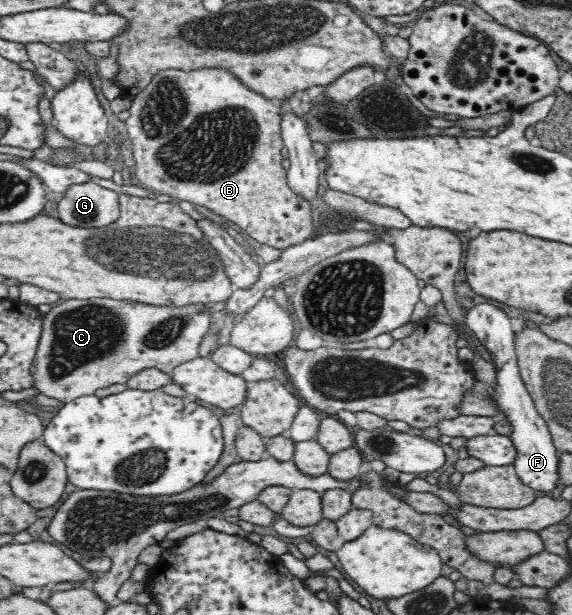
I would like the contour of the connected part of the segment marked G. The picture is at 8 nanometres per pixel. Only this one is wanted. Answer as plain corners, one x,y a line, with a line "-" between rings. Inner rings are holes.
74,183
58,202
59,220
86,229
110,226
118,217
119,195
96,183

